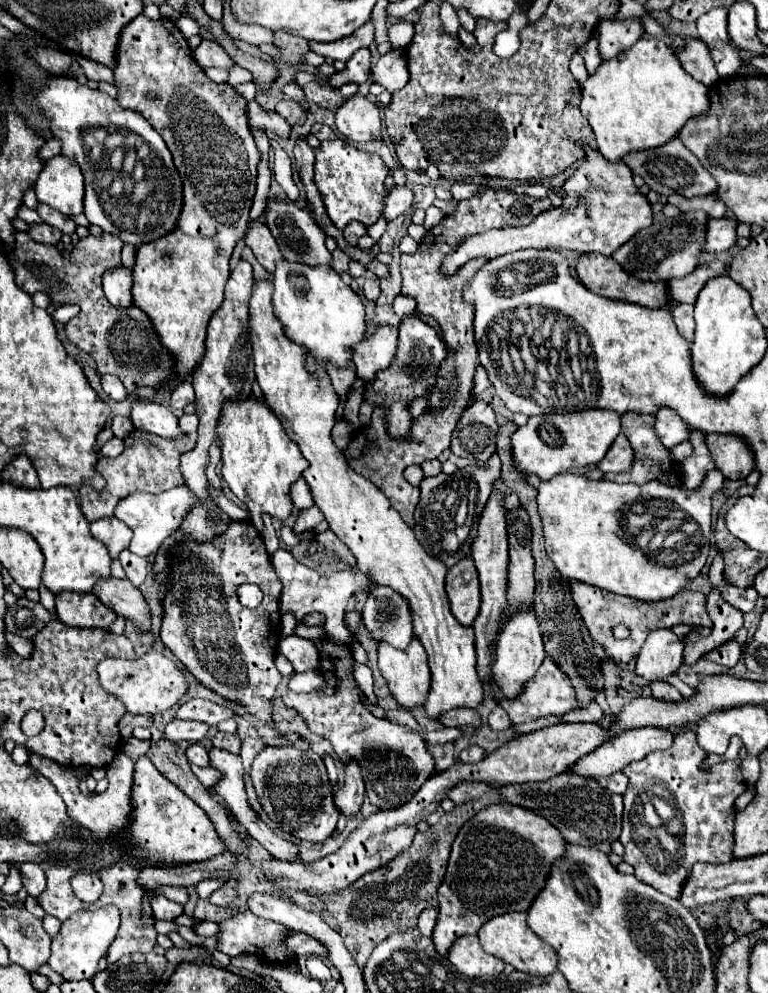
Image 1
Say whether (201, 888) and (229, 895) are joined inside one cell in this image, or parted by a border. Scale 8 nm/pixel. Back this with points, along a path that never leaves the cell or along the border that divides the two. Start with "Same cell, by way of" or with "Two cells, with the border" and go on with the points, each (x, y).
Two cells, with the border (208, 900), (209, 895), (211, 895), (213, 891), (221, 889), (223, 885), (229, 882)

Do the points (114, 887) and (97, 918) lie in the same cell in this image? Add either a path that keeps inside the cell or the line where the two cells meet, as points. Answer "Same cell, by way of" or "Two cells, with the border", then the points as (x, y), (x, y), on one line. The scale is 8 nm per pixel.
Two cells, with the border (93, 907), (107, 908), (109, 905), (114, 905), (121, 912), (121, 926), (115, 940), (109, 947), (106, 958)

